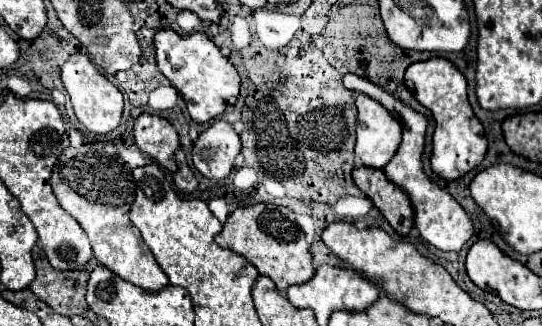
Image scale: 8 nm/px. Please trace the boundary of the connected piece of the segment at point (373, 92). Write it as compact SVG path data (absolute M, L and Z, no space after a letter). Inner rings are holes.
M344 75L344 87L356 93L364 93L372 99L376 99L380 105L384 105L388 109L390 115L394 115L396 119L400 119L402 123L402 143L396 151L396 155L392 157L392 161L384 167L384 175L388 177L388 181L392 181L394 185L400 185L400 189L410 195L410 203L414 207L414 225L420 231L420 237L424 241L428 241L430 245L434 245L440 251L460 251L462 245L472 237L474 227L470 217L464 213L464 209L444 191L440 189L436 183L432 183L426 173L422 171L422 151L424 151L424 135L426 135L426 117L412 111L408 105L404 105L402 101L398 101L396 97L392 97L390 93L382 91L378 85L370 83L368 79L362 79L358 75Z

